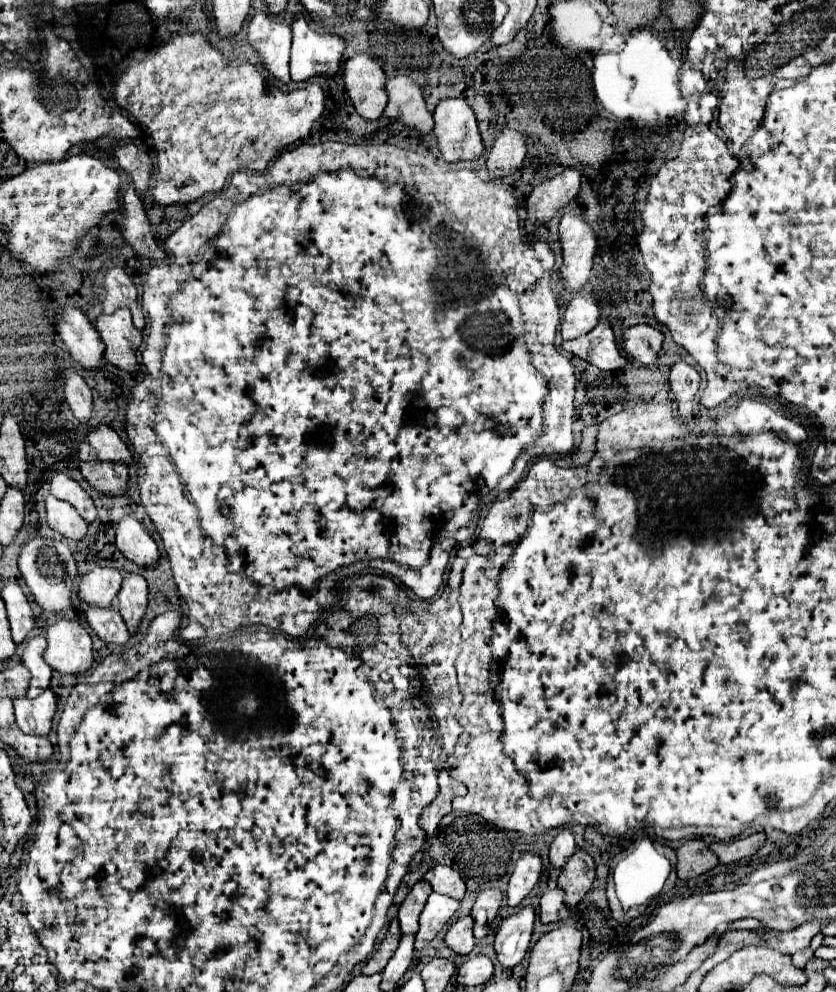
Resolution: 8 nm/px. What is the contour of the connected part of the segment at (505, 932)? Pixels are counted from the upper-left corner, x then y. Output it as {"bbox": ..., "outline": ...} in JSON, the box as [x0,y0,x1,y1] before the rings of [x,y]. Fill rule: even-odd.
{"bbox":[496,907,534,967],"outline":[[[522,907],[518,913],[502,919],[498,931],[496,931],[496,957],[504,967],[518,965],[530,945],[532,937],[532,925],[534,925],[534,909]]]}

